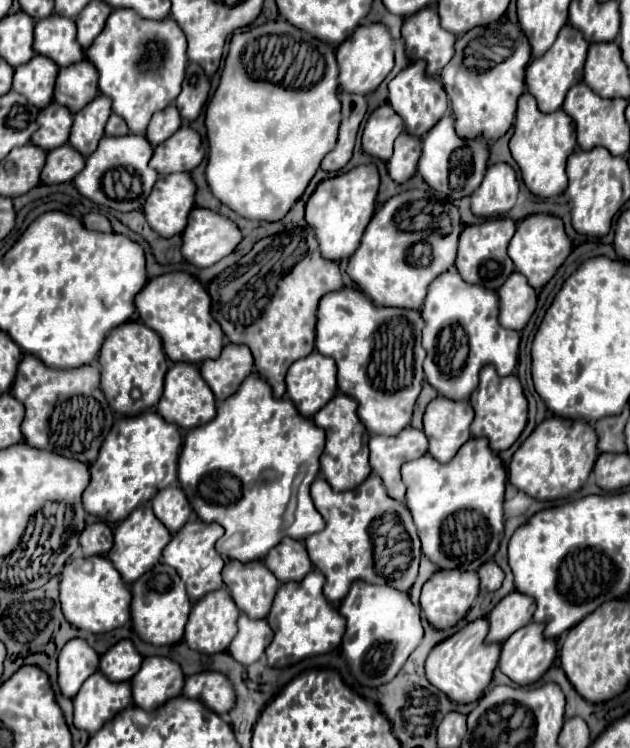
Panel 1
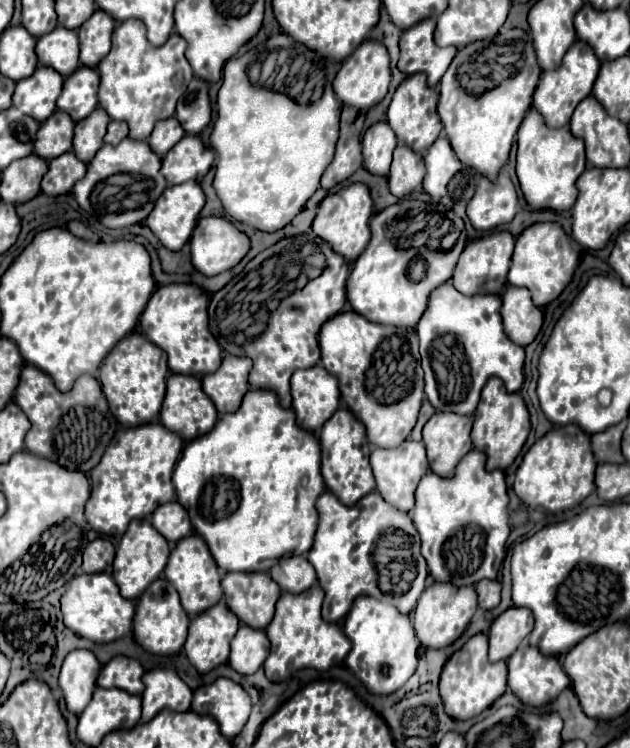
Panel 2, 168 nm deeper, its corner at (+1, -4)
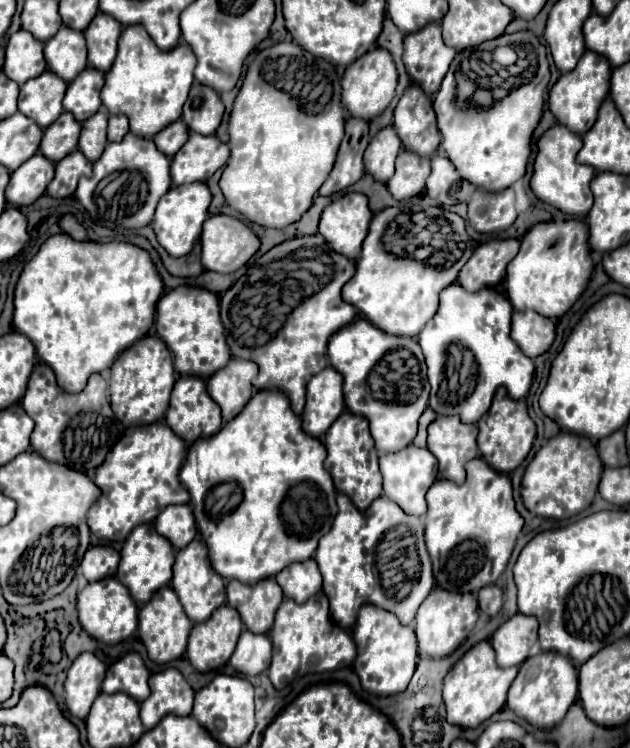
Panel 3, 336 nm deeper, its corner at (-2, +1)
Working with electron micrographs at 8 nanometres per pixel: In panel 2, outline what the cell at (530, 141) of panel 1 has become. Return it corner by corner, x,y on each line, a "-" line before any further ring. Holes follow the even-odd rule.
531,109
523,119
517,133
517,177
525,195
525,201
533,209
569,211
577,197
577,179
587,169
583,141
575,139
569,127
551,129
543,117

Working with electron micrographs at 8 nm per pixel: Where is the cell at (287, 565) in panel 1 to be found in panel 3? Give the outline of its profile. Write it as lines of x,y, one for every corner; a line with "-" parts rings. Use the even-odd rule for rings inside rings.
312,558
286,566
276,574
276,580
284,590
284,596
292,598
298,604
306,602
310,596
314,596
314,592
322,588
322,576

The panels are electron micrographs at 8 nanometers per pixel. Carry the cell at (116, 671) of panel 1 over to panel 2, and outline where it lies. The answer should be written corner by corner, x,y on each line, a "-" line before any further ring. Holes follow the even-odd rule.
113,657
103,669
97,679
97,685
103,689
123,689
131,695
143,693
143,667
137,659
131,657

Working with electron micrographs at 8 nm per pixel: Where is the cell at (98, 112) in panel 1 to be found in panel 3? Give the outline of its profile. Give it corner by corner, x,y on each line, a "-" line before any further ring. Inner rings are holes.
104,110
96,112
90,116
90,120
82,122
82,132
78,140
78,150
90,160
98,160
100,154
104,152
108,140
106,140
106,124
108,124
108,114

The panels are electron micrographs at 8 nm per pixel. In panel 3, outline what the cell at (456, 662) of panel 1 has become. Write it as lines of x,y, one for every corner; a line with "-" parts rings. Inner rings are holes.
488,640
478,642
472,646
456,664
454,668
446,674
446,684
444,684
444,704
448,710
448,720
450,724
458,724
462,728
476,728
484,720
488,720
494,712
498,712
504,702
510,684
514,682
518,668
500,668
494,660
494,648
490,646

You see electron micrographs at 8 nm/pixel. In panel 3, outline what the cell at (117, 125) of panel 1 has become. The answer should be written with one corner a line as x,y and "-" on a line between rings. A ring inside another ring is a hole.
108,116
108,142
120,142
128,132
126,116

